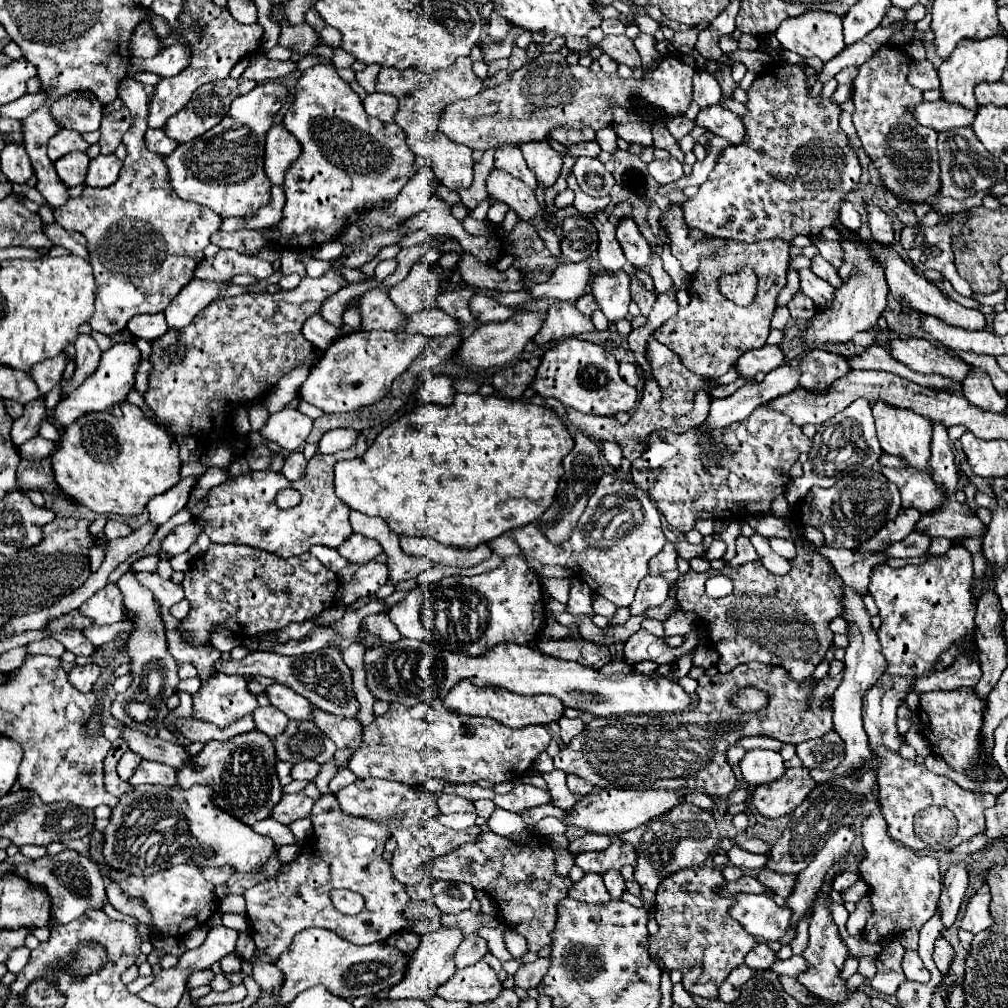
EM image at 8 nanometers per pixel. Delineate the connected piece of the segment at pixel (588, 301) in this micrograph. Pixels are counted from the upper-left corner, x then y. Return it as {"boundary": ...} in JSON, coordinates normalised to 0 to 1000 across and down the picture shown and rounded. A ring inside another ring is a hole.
{"boundary":[[[579,291],[579,293],[573,295],[573,299],[571,299],[571,307],[575,307],[579,313],[587,313],[587,309],[593,307],[593,303],[589,301],[589,297],[587,297],[585,291]]]}

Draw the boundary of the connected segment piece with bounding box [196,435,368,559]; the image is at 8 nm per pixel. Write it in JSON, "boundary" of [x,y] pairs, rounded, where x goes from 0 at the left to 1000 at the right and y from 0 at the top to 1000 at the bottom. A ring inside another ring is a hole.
{"boundary":[[[363,434],[355,436],[355,439],[343,447],[335,447],[331,451],[313,449],[304,463],[304,471],[296,477],[286,477],[280,469],[274,467],[248,467],[244,471],[236,471],[234,475],[226,475],[224,479],[210,483],[202,493],[202,507],[194,513],[202,519],[200,527],[212,539],[238,539],[248,541],[266,549],[272,549],[280,555],[300,551],[310,541],[335,543],[349,527],[347,527],[347,503],[343,503],[331,489],[331,461],[339,455],[353,455],[363,447]],[[292,483],[300,489],[300,499],[292,505],[280,507],[272,499],[274,489],[280,485]]]}

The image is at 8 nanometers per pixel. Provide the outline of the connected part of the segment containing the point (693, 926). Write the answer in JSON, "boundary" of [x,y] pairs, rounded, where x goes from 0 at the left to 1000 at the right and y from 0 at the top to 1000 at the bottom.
{"boundary":[[[710,860],[677,862],[667,866],[663,872],[659,872],[651,884],[651,906],[649,906],[651,908],[649,912],[655,918],[655,924],[645,930],[645,939],[643,939],[647,947],[653,947],[657,951],[663,965],[667,961],[677,963],[679,967],[677,975],[683,985],[688,985],[700,991],[710,991],[710,985],[716,973],[724,967],[728,959],[738,957],[740,945],[748,939],[748,930],[736,924],[736,920],[732,920],[732,916],[728,916],[728,912],[724,912],[722,908],[722,900],[724,896],[728,896],[728,892],[708,888],[708,880],[712,880],[712,876],[718,876],[718,872],[716,872],[716,864]]]}

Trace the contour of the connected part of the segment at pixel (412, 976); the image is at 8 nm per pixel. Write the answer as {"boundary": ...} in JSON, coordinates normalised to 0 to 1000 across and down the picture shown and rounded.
{"boundary":[[[437,920],[435,924],[429,924],[425,928],[419,928],[417,932],[417,939],[415,943],[407,949],[407,959],[399,971],[399,975],[391,977],[385,985],[387,991],[427,991],[433,983],[435,977],[442,975],[450,963],[452,963],[452,955],[450,955],[450,945],[454,941],[454,938],[458,936],[460,928],[454,920]]]}

